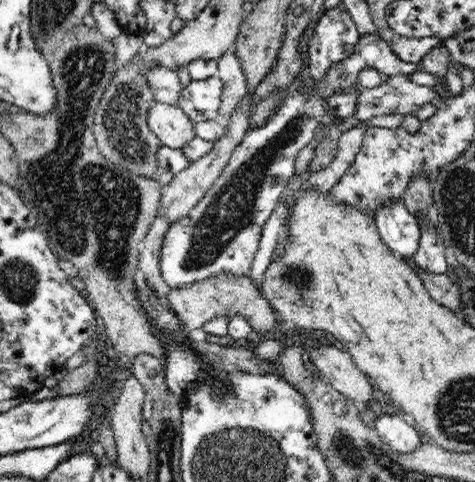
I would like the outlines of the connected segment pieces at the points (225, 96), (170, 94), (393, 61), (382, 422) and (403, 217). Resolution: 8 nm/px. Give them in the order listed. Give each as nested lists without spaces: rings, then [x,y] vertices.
[[[234,49],[226,51],[216,62],[216,75],[221,78],[223,84],[219,118],[225,120],[234,112],[244,95],[248,94],[247,84],[240,59],[234,54]]]
[[[152,66],[145,72],[145,79],[156,101],[167,105],[178,103],[183,86],[176,71],[162,66]]]
[[[368,33],[358,39],[352,55],[338,64],[332,64],[332,68],[326,72],[319,83],[312,85],[311,88],[304,87],[301,91],[288,91],[268,121],[258,128],[247,131],[242,142],[230,154],[230,160],[222,168],[222,174],[206,190],[206,194],[197,202],[197,205],[186,216],[170,223],[160,251],[160,270],[162,270],[162,279],[172,289],[186,288],[188,284],[198,284],[202,280],[210,280],[212,276],[222,276],[222,274],[237,276],[237,278],[249,274],[259,247],[262,227],[277,207],[281,192],[292,177],[294,160],[298,152],[315,137],[316,128],[324,124],[324,120],[331,115],[328,110],[328,98],[336,92],[352,92],[354,88],[360,87],[358,74],[366,68],[377,70],[382,80],[394,74],[409,75],[420,71],[418,64],[400,60],[390,49],[388,42],[378,33]]]
[[[389,409],[374,420],[374,427],[382,442],[400,454],[414,451],[423,441],[423,437],[418,435],[414,427],[408,425]]]
[[[402,199],[386,201],[375,212],[375,223],[381,239],[400,258],[411,261],[421,235],[418,220],[402,203]]]

